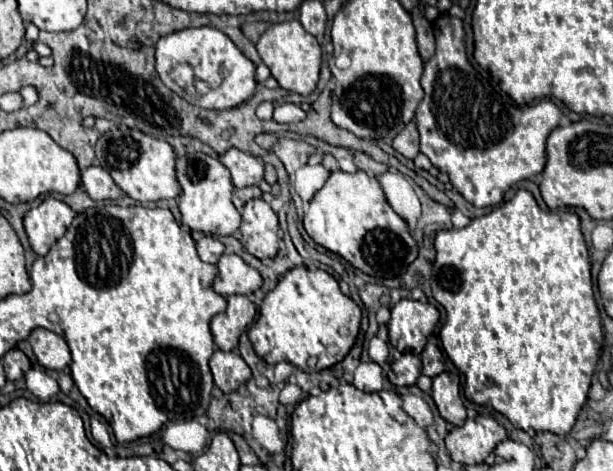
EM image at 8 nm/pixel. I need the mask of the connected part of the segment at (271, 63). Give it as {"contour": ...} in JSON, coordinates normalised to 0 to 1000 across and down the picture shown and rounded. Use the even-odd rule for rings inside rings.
{"contour":[[[471,42],[458,51],[442,51],[419,89],[419,110],[426,127],[442,149],[442,161],[455,174],[458,187],[501,204],[514,191],[524,144],[524,98],[514,76],[507,76],[488,42]]]}

